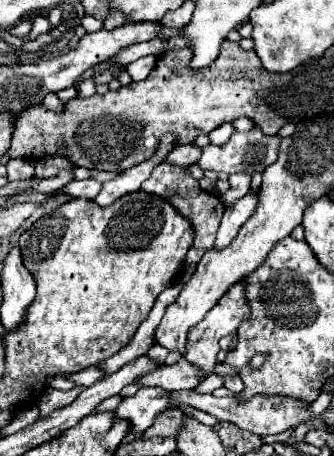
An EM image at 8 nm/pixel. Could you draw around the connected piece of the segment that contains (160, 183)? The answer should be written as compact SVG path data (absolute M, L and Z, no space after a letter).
M164 163L164 165L158 165L150 179L144 181L142 185L142 191L146 193L156 193L160 197L164 197L166 201L170 201L184 217L192 219L194 223L194 229L196 229L196 235L194 235L194 243L192 243L192 249L188 251L186 255L186 263L198 263L202 259L202 255L212 249L214 245L214 237L216 237L216 229L220 225L220 217L224 213L224 205L220 205L220 197L216 193L210 193L210 191L204 191L200 187L200 183L190 175L186 173L182 167L178 165L172 165L172 163Z

